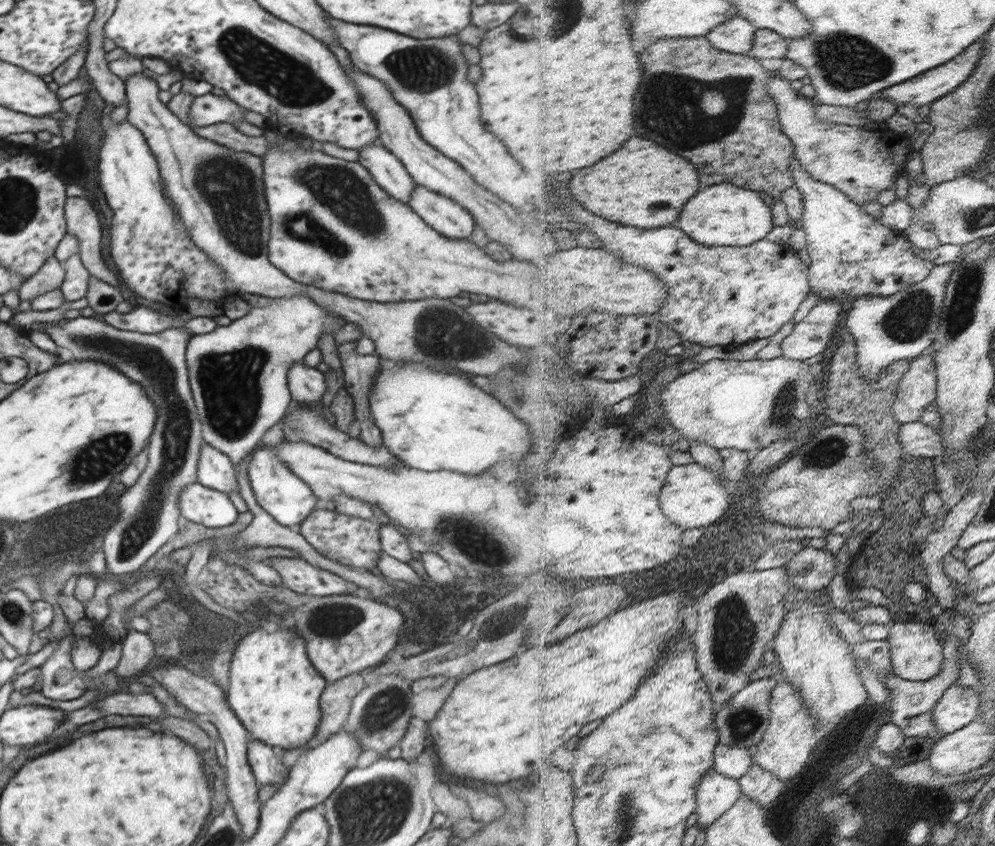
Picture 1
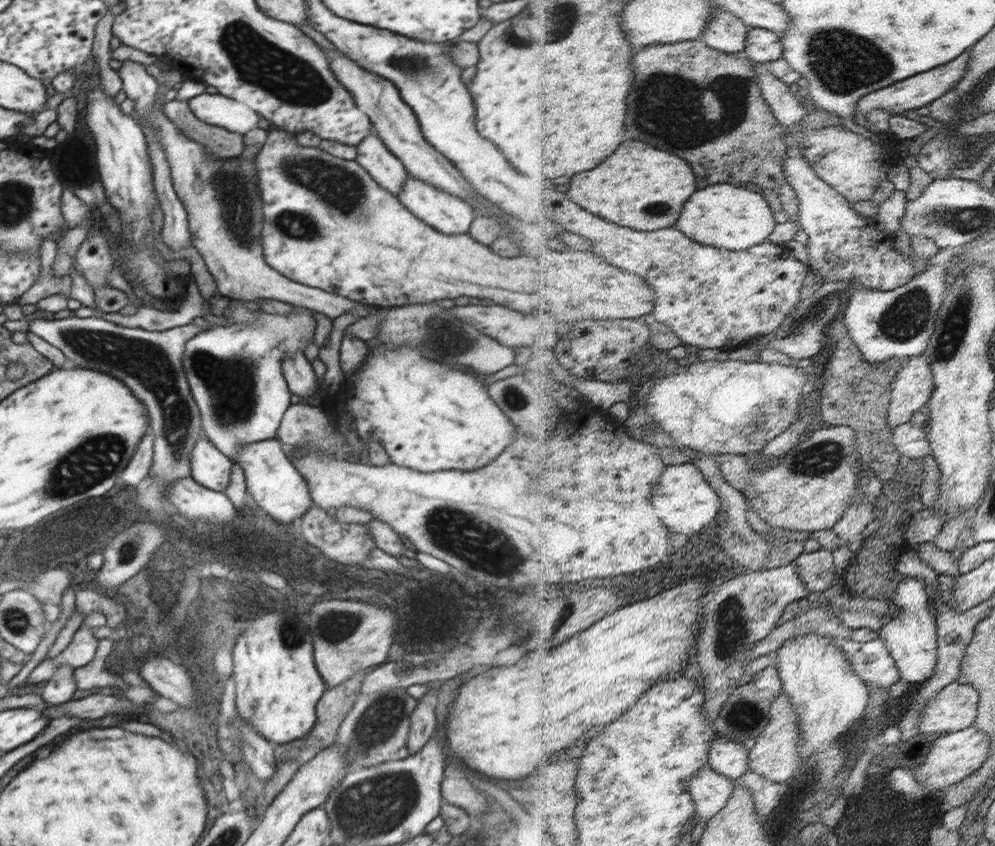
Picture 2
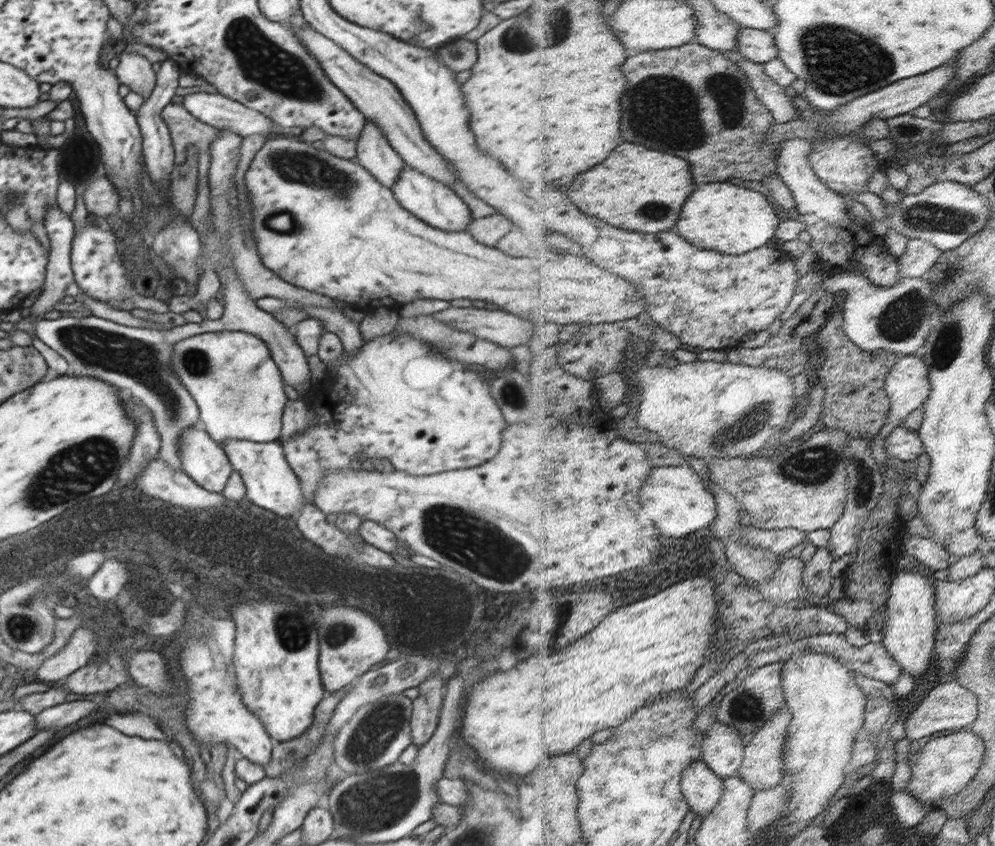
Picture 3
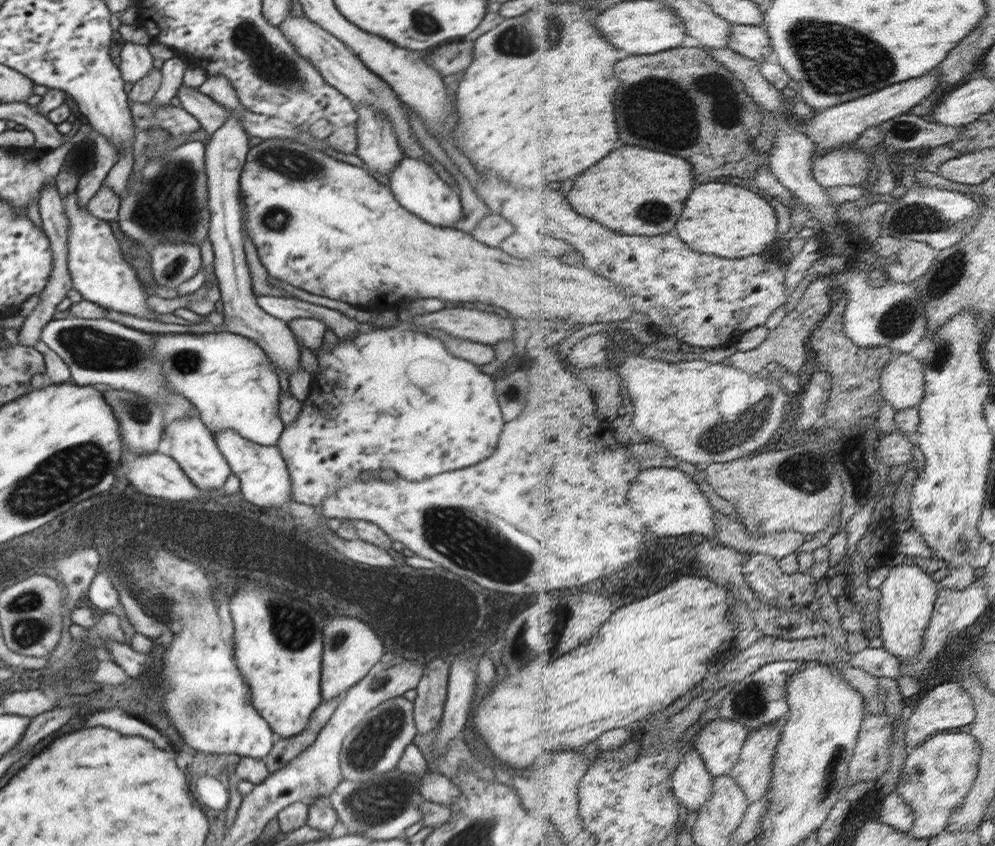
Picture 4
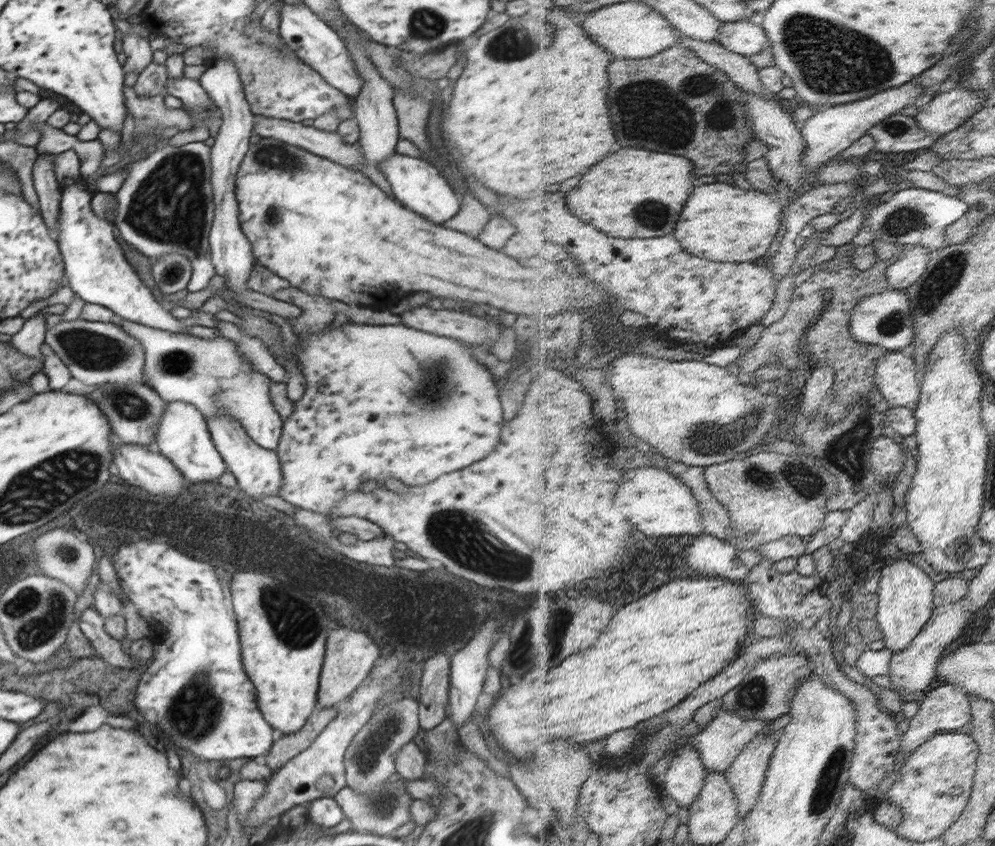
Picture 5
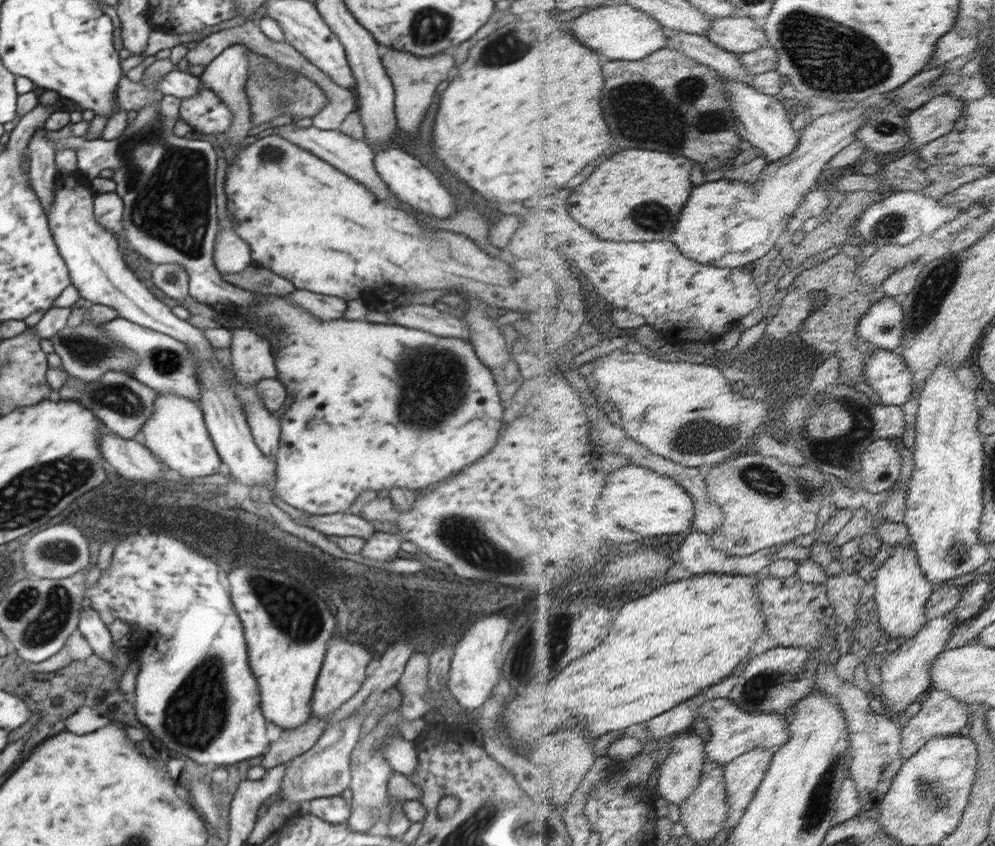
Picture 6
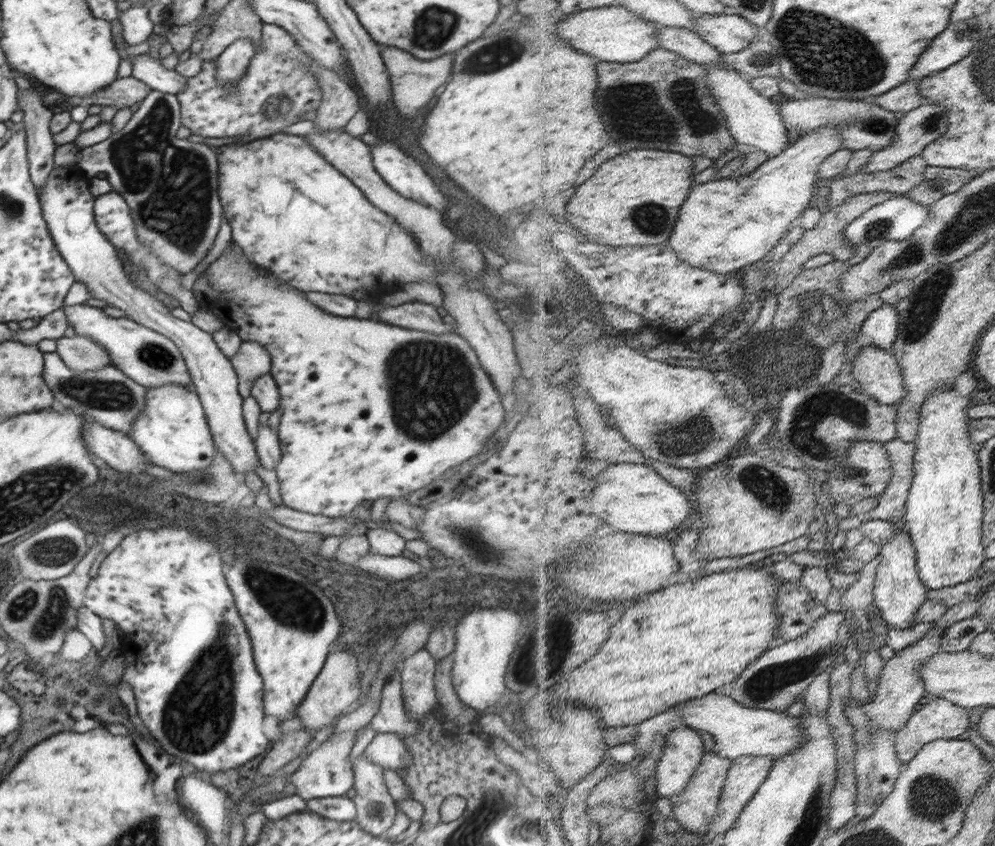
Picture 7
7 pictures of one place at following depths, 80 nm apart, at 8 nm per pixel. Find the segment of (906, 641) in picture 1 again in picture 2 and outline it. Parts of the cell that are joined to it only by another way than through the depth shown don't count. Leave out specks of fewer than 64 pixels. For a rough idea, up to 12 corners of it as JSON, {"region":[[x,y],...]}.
{"region":[[924,579],[904,580],[901,611],[881,637],[909,684],[930,680],[942,652]]}

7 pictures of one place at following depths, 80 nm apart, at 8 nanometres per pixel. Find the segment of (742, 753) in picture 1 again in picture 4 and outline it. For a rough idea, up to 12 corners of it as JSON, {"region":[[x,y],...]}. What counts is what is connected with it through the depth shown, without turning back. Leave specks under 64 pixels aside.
{"region":[[739,720],[709,722],[693,747],[715,776],[732,774],[750,737]]}

